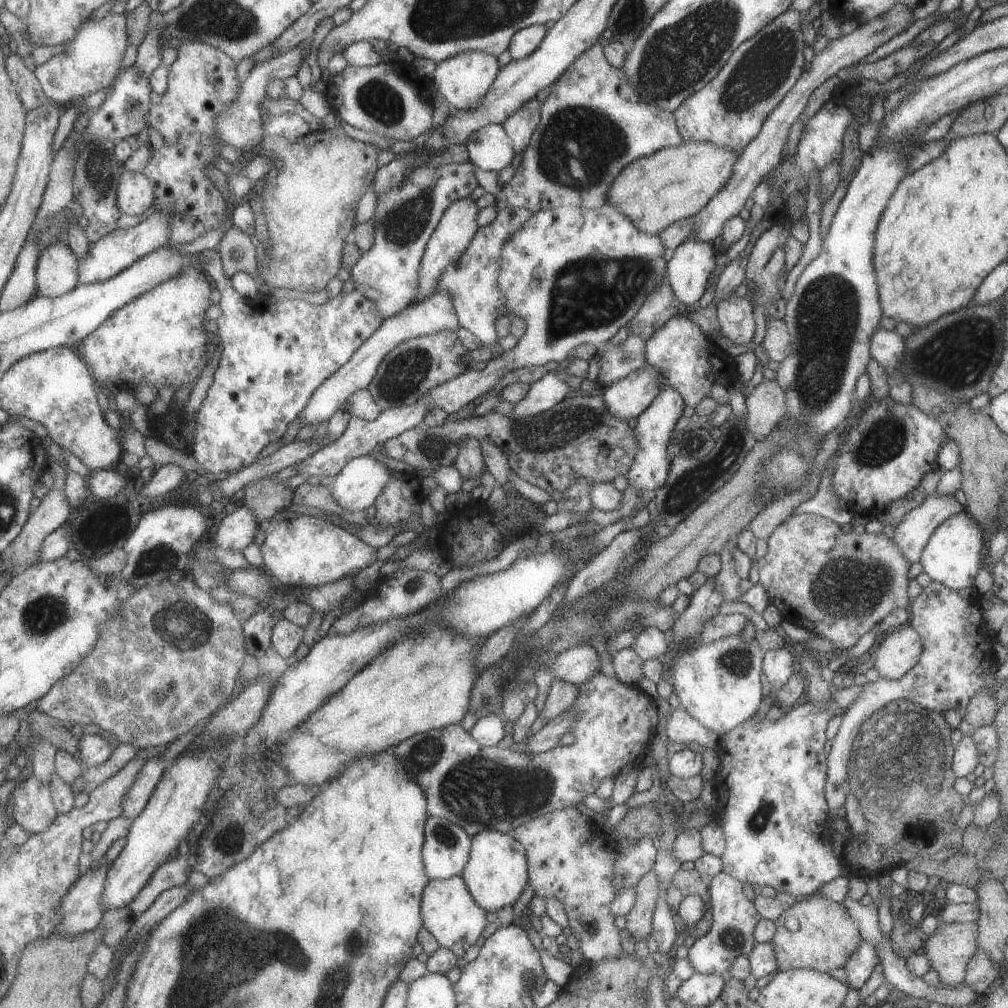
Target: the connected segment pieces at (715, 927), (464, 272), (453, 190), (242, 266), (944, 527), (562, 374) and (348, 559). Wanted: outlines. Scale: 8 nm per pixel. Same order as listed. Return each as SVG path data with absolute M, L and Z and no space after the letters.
M719 872L707 882L709 900L711 900L712 924L709 932L695 939L687 952L686 959L694 971L700 974L721 974L727 976L731 962L737 956L749 955L754 946L753 928L760 917L752 901L743 894L742 884L735 878Z
M514 207L501 208L497 210L496 218L487 224L487 226L478 226L475 235L469 245L463 251L463 254L445 266L445 270L439 274L433 293L445 292L451 296L453 309L455 310L458 324L470 334L473 334L479 340L480 346L485 346L491 350L491 360L499 360L501 354L505 352L497 342L494 323L499 316L507 315L505 308L505 298L497 288L497 270L499 270L499 252L511 234L515 234L523 222L531 216L526 209Z
M428 164L413 166L407 178L395 188L377 194L373 222L373 244L350 268L355 289L373 302L381 318L399 314L417 296L417 268L429 236L435 231L443 212L455 200L469 197L478 186L473 174L473 164Z
M239 228L225 230L225 236L221 236L216 250L227 278L231 279L233 274L243 272L258 281L254 246L249 236L239 232Z
M961 511L943 520L925 543L919 564L931 581L940 582L949 589L967 589L973 585L977 570L984 567L985 534L978 522L967 512Z
M566 370L547 372L543 378L529 385L525 398L513 406L509 418L511 420L529 418L529 416L549 410L557 402L563 400L567 392L571 390L567 386L568 376Z
M277 512L269 519L260 547L263 569L286 588L317 588L373 564L377 549L322 517Z

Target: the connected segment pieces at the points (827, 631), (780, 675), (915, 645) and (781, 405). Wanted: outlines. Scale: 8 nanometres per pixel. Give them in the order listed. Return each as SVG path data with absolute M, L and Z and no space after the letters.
M802 513L799 516L790 516L777 525L770 536L766 538L766 553L763 557L756 560L758 582L763 586L765 593L767 593L768 602L777 608L783 620L806 628L811 631L814 636L819 636L823 638L823 640L827 640L832 648L835 649L835 652L850 649L865 632L871 630L871 628L877 625L889 612L892 612L895 608L908 609L908 605L910 604L906 594L907 584L909 584L910 581L910 564L901 556L901 550L893 544L893 540L881 533L873 534L865 531L861 534L854 533L853 531L843 534L839 527L837 523L813 513Z
M773 648L764 651L762 657L762 674L765 675L772 690L778 690L796 671L796 658L785 648Z
M908 624L886 635L873 652L872 668L887 680L897 680L917 664L922 652L921 640Z
M762 379L745 396L745 426L754 438L768 435L785 416L785 390L769 379Z

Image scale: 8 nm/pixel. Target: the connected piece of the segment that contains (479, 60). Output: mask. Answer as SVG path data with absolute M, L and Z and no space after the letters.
M465 52L437 63L431 82L436 87L437 93L447 101L450 109L468 110L479 106L499 70L497 57L485 52Z

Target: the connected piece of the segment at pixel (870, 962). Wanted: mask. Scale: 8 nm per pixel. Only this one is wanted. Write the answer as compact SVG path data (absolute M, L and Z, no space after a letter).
M861 940L857 950L843 964L846 975L845 984L854 990L862 988L877 963L878 957L876 956L875 948L871 944L867 944L865 940Z

